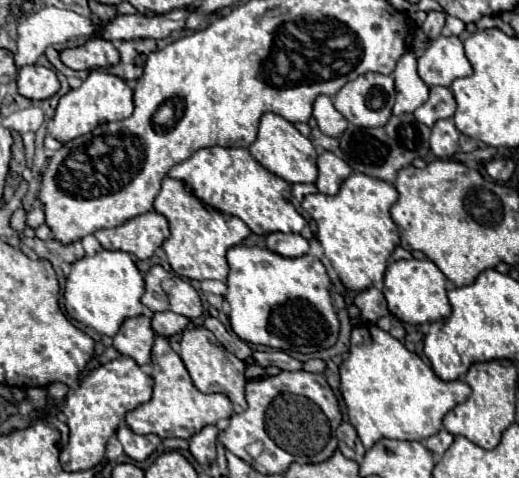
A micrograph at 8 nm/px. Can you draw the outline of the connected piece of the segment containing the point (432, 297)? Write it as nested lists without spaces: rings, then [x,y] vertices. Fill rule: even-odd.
[[[401,259],[401,261],[393,261],[387,267],[383,295],[387,299],[387,307],[393,317],[397,317],[403,323],[421,325],[421,323],[441,321],[451,315],[451,305],[447,299],[445,285],[447,285],[447,277],[429,259],[423,259],[423,261]]]

